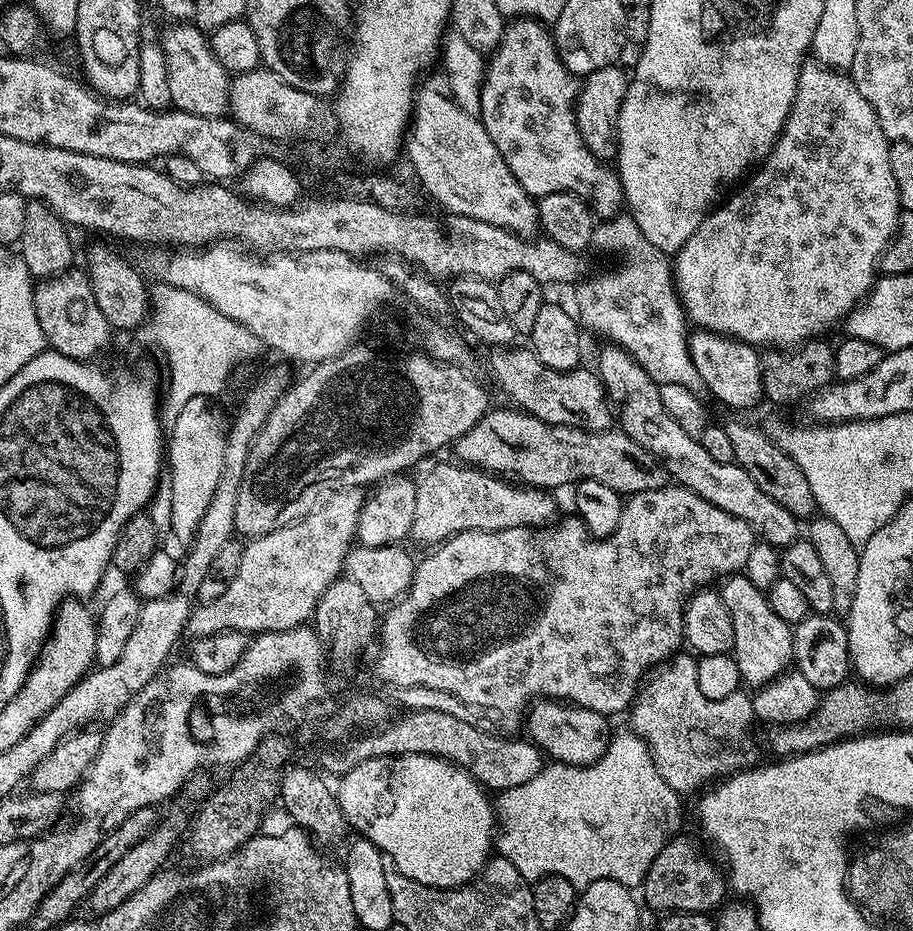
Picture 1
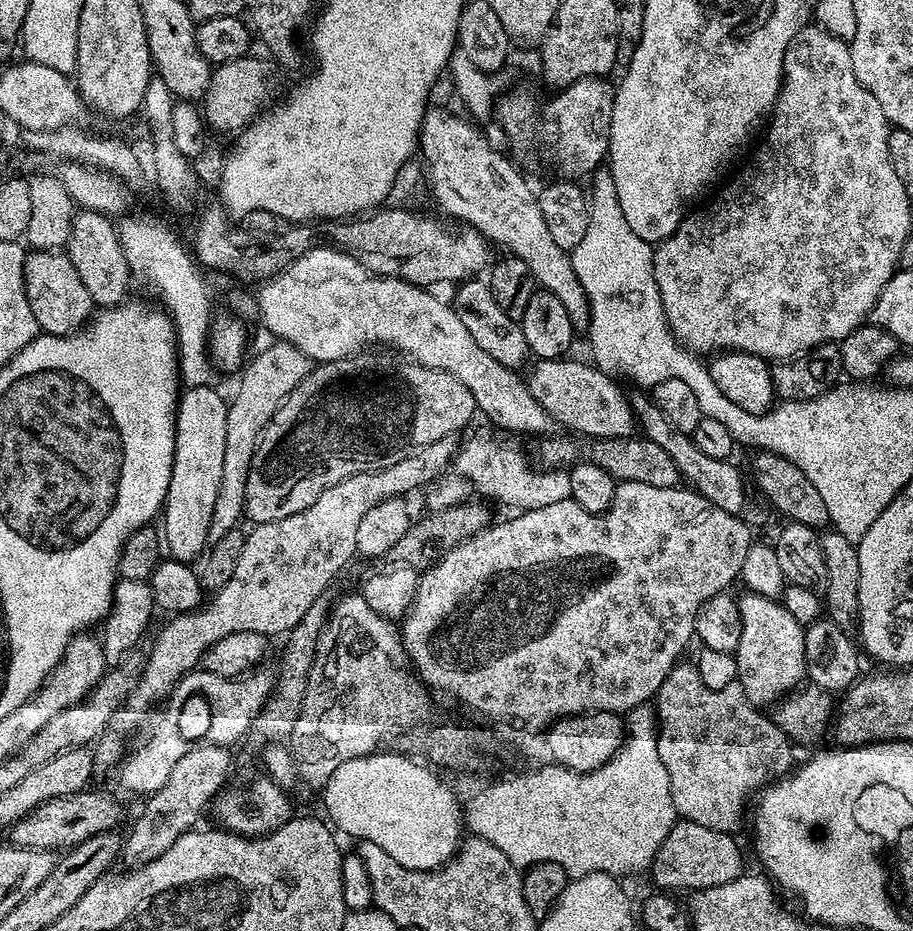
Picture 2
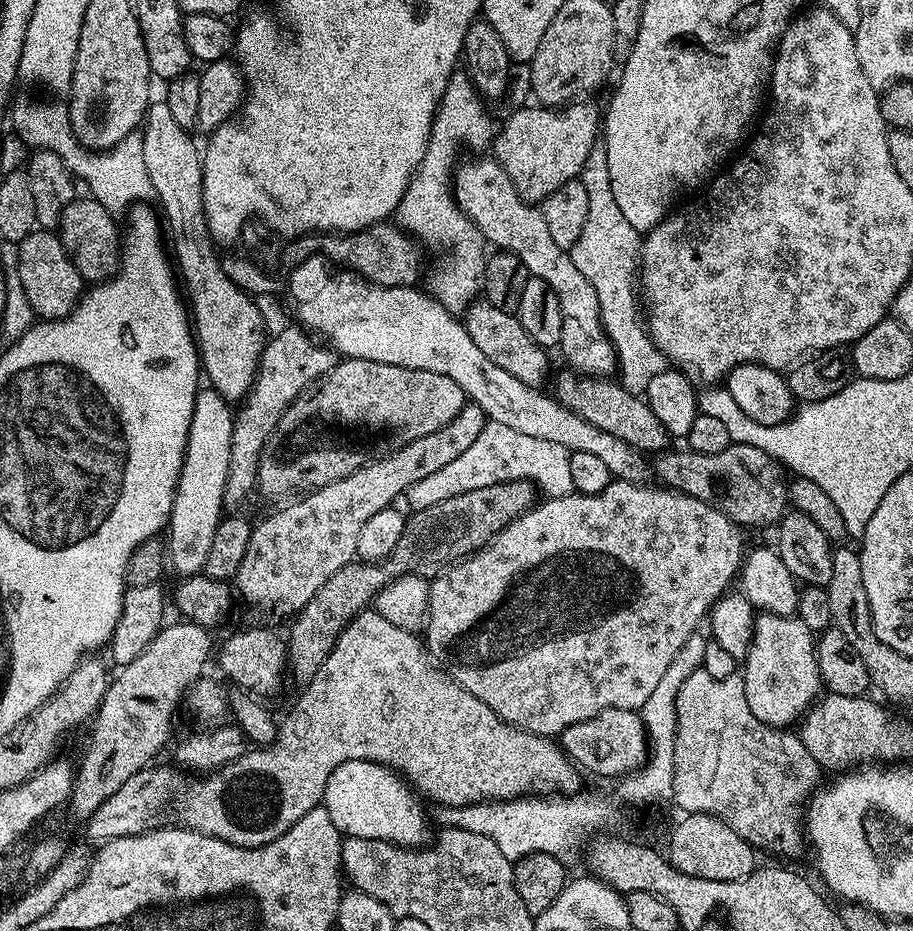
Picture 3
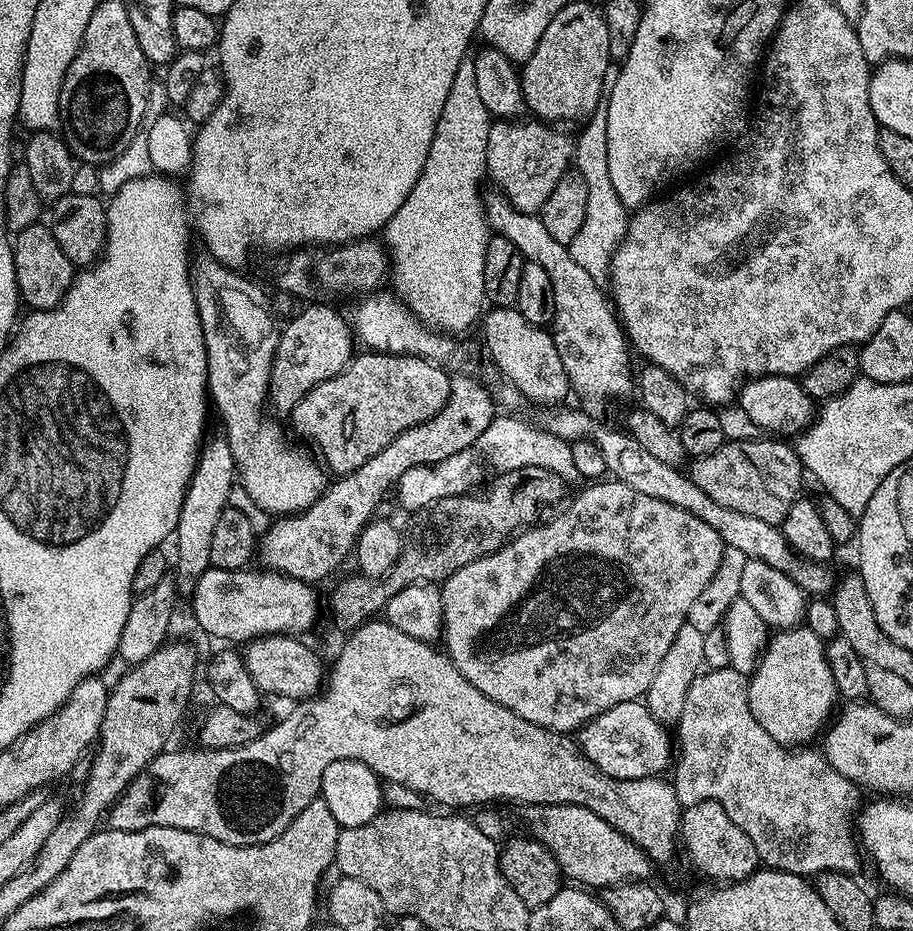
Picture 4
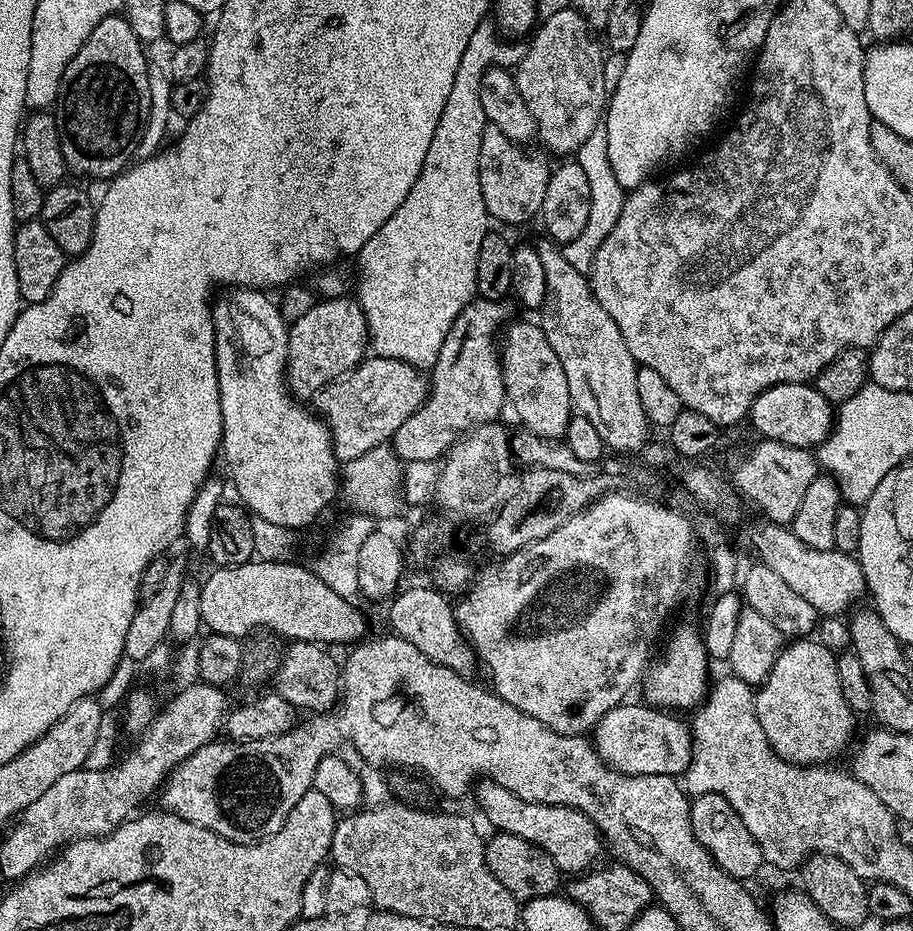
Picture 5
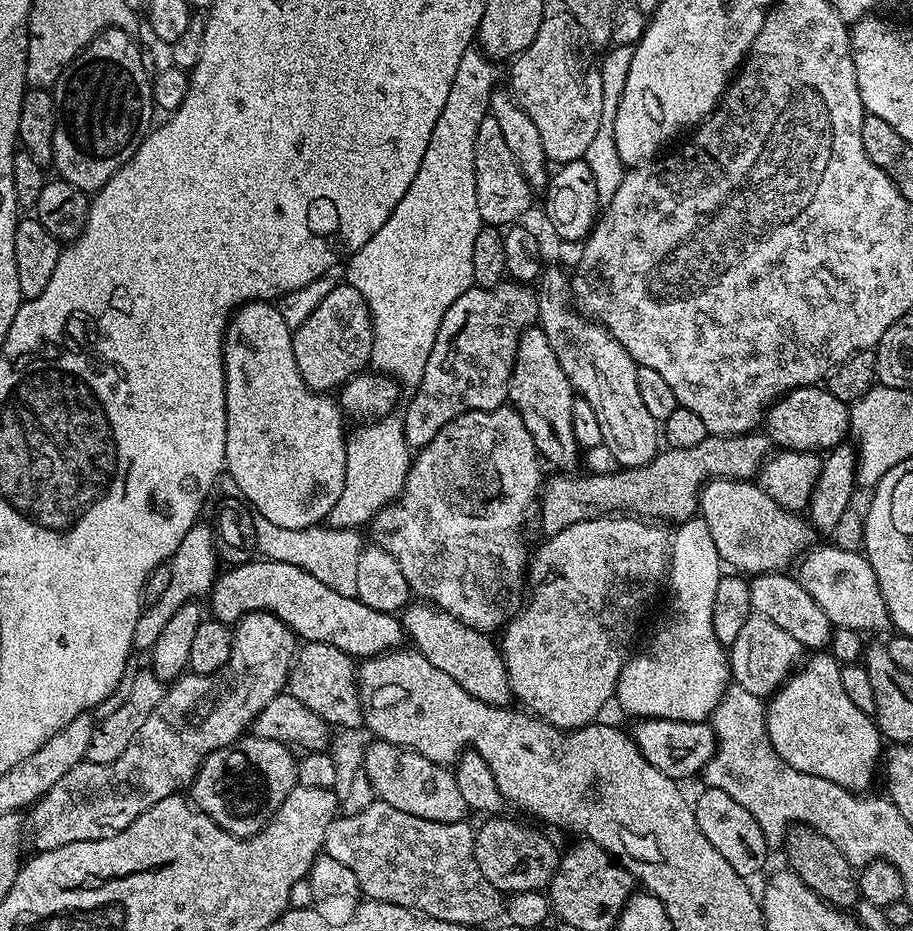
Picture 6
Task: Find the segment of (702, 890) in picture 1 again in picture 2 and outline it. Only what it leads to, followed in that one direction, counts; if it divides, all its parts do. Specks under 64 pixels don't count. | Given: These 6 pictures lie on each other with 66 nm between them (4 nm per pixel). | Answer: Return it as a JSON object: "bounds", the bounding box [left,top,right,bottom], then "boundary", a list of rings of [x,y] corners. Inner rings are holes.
{"bounds":[650,819,745,894],"boundary":[[[677,819],[650,867],[652,880],[660,887],[657,889],[668,894],[691,894],[726,886],[726,882],[734,882],[739,876],[745,875],[744,856],[736,845],[736,838],[735,835],[719,832],[698,822]]]}

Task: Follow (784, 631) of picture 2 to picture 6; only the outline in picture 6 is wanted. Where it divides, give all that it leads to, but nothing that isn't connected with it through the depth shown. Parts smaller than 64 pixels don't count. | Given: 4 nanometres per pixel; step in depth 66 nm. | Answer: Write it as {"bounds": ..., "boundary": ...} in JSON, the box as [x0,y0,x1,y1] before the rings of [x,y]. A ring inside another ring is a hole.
{"bounds":[767,650,886,794],"boundary":[[[820,650],[809,655],[799,665],[798,670],[793,672],[767,701],[768,737],[774,750],[787,764],[794,766],[794,770],[802,770],[802,774],[814,774],[818,778],[826,778],[826,782],[834,782],[846,790],[864,794],[875,782],[876,772],[878,776],[886,744],[875,719],[869,713],[858,710],[858,706],[850,702],[846,690],[842,690],[841,667],[831,651]]]}

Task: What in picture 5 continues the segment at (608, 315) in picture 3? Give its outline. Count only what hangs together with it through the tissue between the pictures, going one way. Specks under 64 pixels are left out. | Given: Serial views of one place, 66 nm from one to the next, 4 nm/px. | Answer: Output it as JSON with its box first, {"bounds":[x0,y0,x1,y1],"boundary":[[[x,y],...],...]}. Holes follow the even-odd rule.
{"bounds":[562,126,626,273],"boundary":[[[602,126],[596,129],[594,135],[586,138],[586,142],[582,142],[580,149],[574,153],[574,162],[582,166],[590,185],[590,215],[582,234],[578,234],[574,242],[563,245],[562,251],[566,262],[570,262],[574,270],[587,273],[594,262],[594,254],[598,254],[598,246],[602,246],[606,234],[610,234],[610,230],[614,230],[618,223],[618,214],[622,214],[626,190],[618,182],[614,166],[610,166],[610,142],[606,142],[606,130]]]}

